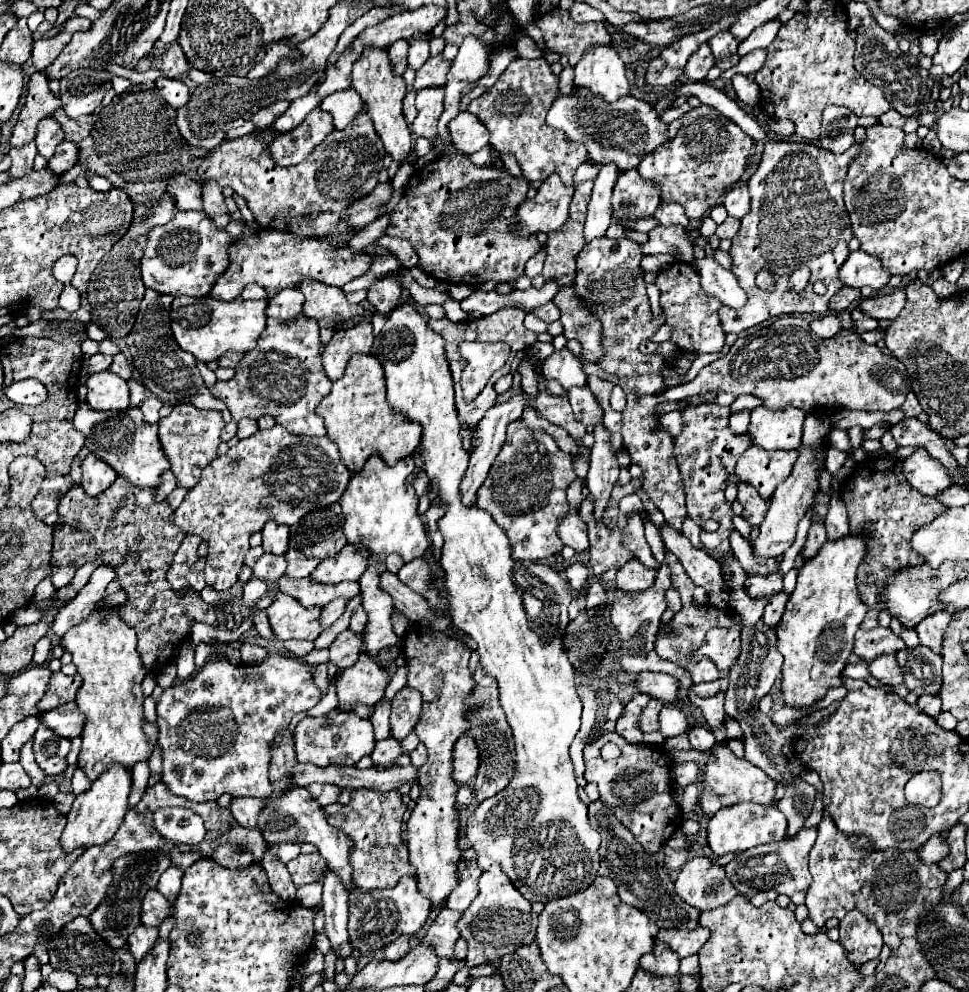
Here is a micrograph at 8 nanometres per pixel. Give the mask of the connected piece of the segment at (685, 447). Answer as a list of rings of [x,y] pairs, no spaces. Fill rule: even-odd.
[[[703,403],[697,407],[687,407],[683,411],[685,417],[685,429],[681,435],[675,437],[675,451],[677,451],[677,463],[683,475],[685,483],[685,495],[687,495],[687,513],[689,517],[701,527],[701,541],[705,547],[705,553],[721,563],[721,555],[727,553],[729,547],[729,531],[733,529],[733,511],[725,503],[725,477],[735,471],[735,463],[739,455],[751,447],[751,441],[747,441],[747,435],[733,435],[727,427],[731,411],[729,407],[717,407],[713,403]],[[709,519],[715,519],[719,523],[717,531],[707,531],[705,523]]]

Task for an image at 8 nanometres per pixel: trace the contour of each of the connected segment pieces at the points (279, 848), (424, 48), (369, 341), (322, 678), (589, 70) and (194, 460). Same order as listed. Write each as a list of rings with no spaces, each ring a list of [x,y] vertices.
[[[283,843],[283,845],[271,845],[269,853],[273,853],[277,861],[289,863],[291,859],[295,859],[299,855],[299,845],[287,845],[287,843]]]
[[[415,39],[411,41],[411,47],[409,47],[409,67],[413,71],[419,69],[419,65],[423,65],[429,57],[429,43],[423,41],[423,39]]]
[[[361,321],[359,325],[347,331],[335,331],[331,341],[323,347],[321,359],[323,369],[331,381],[343,377],[343,369],[351,355],[355,353],[369,353],[373,345],[373,329],[369,321]]]
[[[321,663],[321,665],[317,665],[315,669],[313,669],[313,681],[315,681],[315,685],[325,693],[327,691],[327,685],[329,685],[329,681],[327,681],[327,663]]]
[[[591,45],[575,65],[575,85],[587,87],[593,93],[617,101],[629,95],[629,81],[625,77],[625,63],[613,45]]]
[[[175,405],[173,413],[159,421],[159,441],[179,487],[191,489],[199,483],[201,471],[217,457],[217,447],[221,443],[219,435],[223,427],[225,421],[219,411],[201,411],[193,405]]]

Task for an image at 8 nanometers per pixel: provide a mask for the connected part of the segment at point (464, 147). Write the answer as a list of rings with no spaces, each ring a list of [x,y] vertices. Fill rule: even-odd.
[[[461,111],[455,119],[451,119],[447,129],[455,147],[465,155],[475,153],[489,143],[487,127],[469,111]]]

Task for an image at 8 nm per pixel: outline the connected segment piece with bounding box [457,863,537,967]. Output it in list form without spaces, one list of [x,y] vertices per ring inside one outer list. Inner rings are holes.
[[[497,863],[491,865],[491,869],[483,871],[483,875],[479,879],[479,895],[463,911],[461,919],[457,921],[457,929],[469,945],[467,965],[475,967],[489,959],[503,957],[523,945],[533,943],[535,925],[537,925],[537,915],[533,913],[531,903],[511,885],[509,877],[503,875],[503,871]]]

